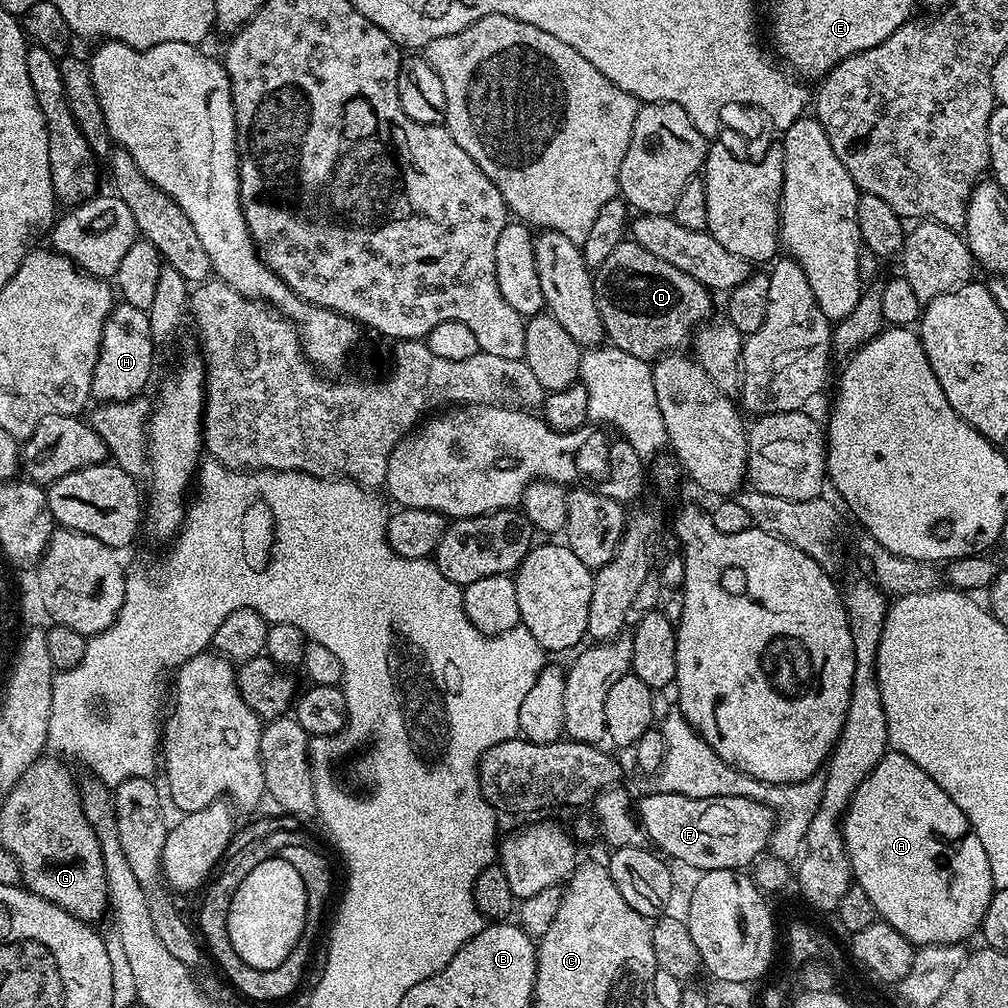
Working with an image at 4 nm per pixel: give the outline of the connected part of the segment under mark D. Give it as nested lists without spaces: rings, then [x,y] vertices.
[[[625,238],[618,246],[614,246],[610,258],[606,258],[606,262],[602,262],[600,267],[595,269],[594,279],[596,309],[600,321],[604,324],[605,337],[615,347],[623,348],[634,357],[647,362],[677,350],[684,350],[687,344],[689,347],[694,333],[712,312],[713,293],[706,286],[702,286],[702,282],[690,278],[690,274],[682,274],[678,266],[670,266],[670,262],[664,262],[662,258],[658,258],[658,254],[652,254],[631,238]]]

